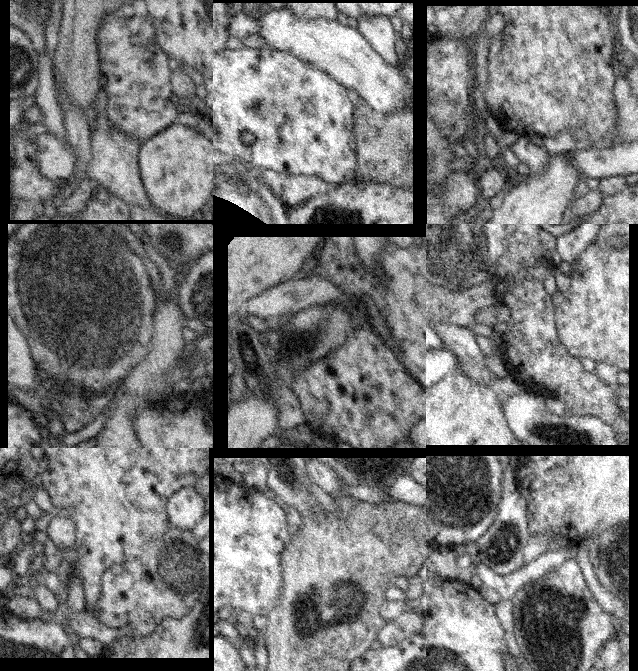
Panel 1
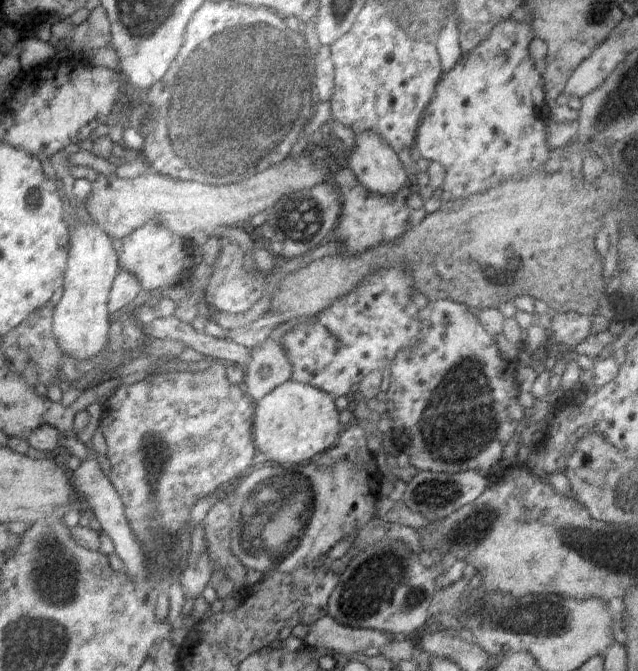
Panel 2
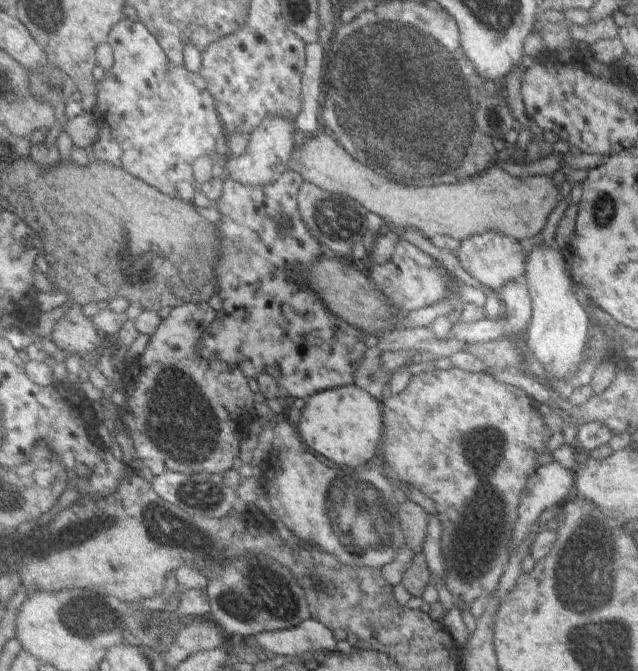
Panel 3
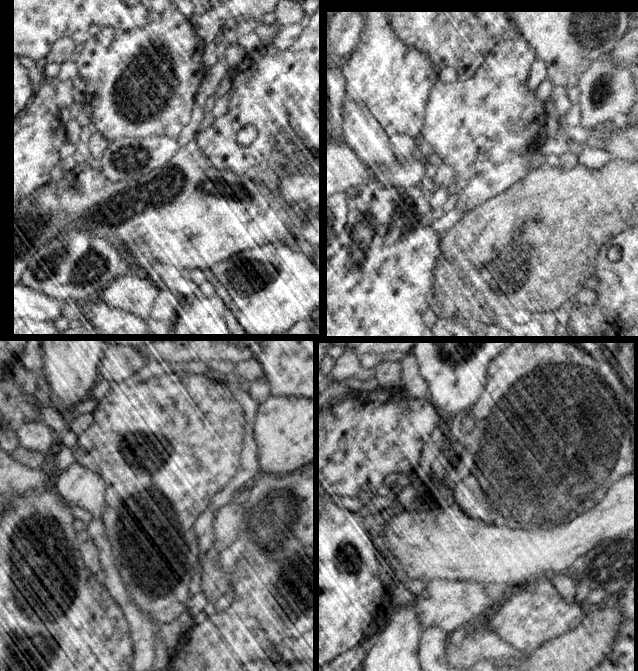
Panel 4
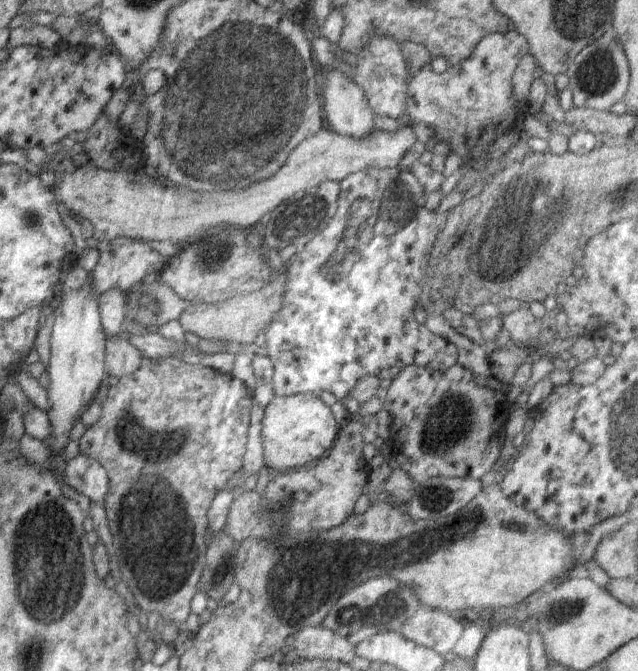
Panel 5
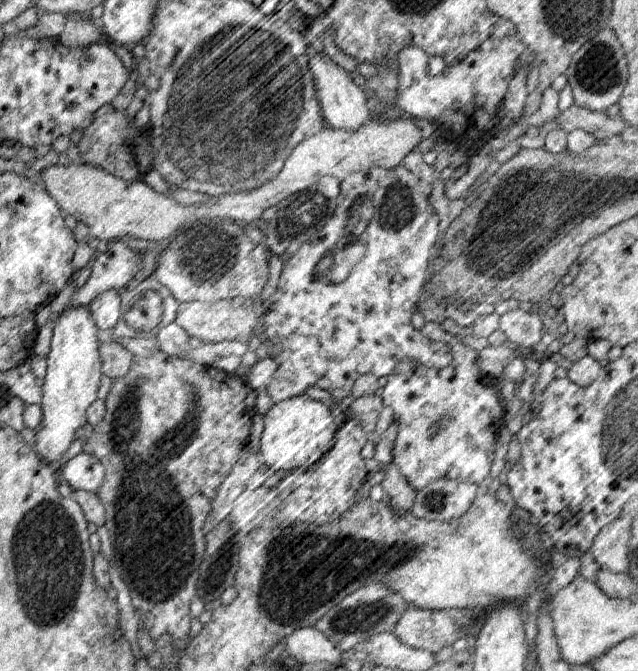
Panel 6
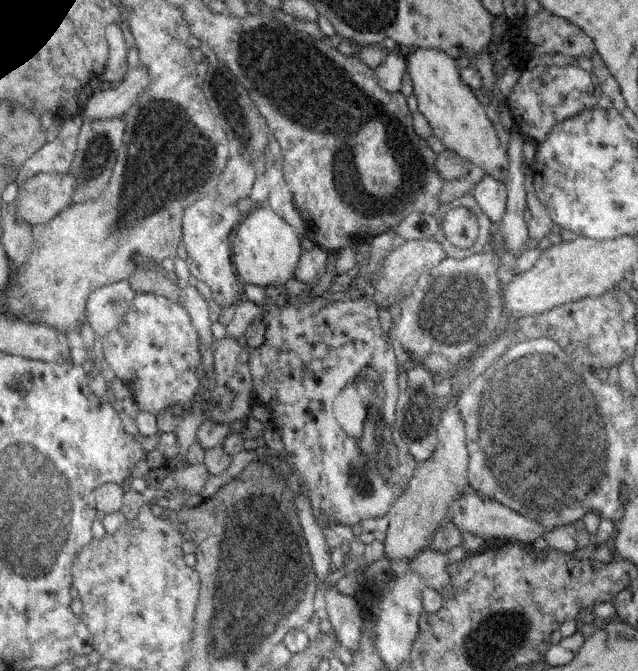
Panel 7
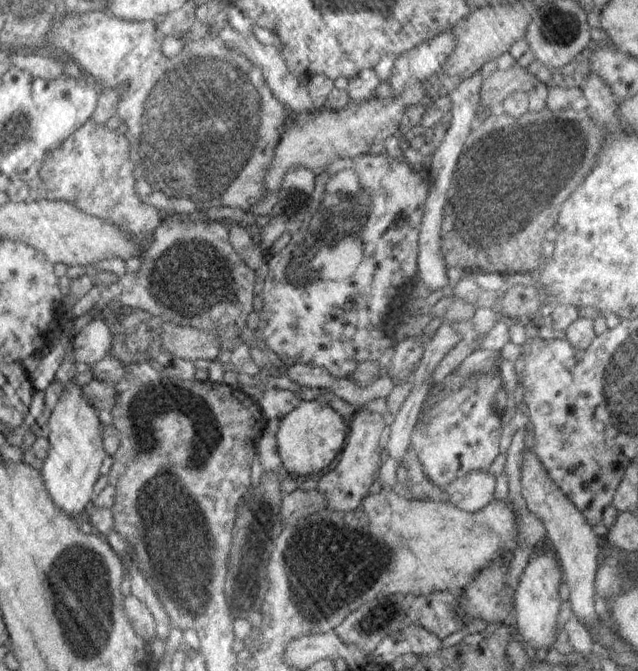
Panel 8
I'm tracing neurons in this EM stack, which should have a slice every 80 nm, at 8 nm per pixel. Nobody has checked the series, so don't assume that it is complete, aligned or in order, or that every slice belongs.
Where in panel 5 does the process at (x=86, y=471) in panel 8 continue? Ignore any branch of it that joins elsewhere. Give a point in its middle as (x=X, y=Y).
(x=78, y=345)

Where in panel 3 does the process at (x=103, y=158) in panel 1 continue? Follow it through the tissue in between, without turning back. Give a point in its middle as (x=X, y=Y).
(x=369, y=377)

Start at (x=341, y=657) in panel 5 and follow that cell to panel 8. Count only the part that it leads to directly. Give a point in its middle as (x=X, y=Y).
(x=303, y=653)

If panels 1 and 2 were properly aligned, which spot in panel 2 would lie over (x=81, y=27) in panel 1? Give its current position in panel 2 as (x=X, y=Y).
(x=372, y=265)

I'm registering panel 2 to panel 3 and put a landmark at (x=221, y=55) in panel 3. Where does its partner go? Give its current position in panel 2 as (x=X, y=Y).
(x=416, y=55)

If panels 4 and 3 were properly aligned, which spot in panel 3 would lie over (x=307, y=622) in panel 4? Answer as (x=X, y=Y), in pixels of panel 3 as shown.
(x=323, y=617)

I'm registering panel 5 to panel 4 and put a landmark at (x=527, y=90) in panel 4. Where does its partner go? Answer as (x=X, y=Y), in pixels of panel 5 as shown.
(x=519, y=79)

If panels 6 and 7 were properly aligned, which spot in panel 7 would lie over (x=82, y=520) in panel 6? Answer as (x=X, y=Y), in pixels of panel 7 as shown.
(x=354, y=37)

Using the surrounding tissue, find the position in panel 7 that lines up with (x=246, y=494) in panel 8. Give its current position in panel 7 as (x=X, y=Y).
(x=283, y=165)

